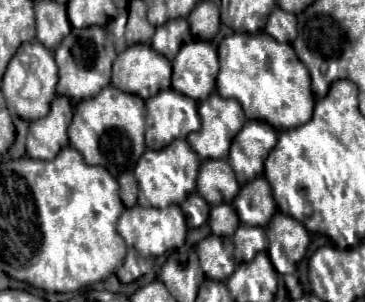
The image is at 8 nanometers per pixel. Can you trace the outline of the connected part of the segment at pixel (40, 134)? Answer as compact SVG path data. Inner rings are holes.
M56 96L50 112L38 122L30 122L26 154L30 158L52 160L60 148L68 146L68 124L72 122L72 104L68 98Z

